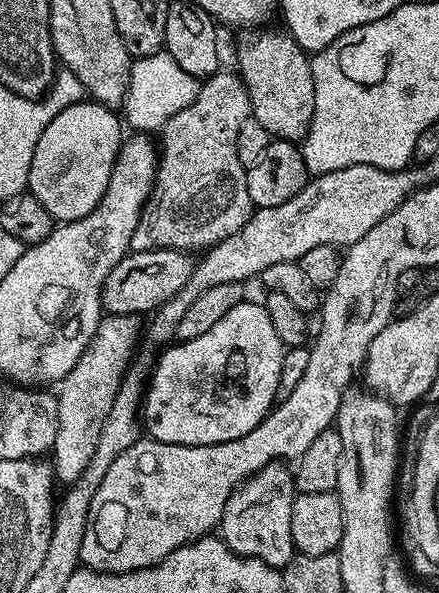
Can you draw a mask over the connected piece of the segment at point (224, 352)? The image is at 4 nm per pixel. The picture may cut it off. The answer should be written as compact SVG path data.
M251 299L240 301L238 307L230 307L230 311L226 311L226 315L222 315L222 319L218 319L218 323L214 323L214 327L206 331L206 335L198 335L189 341L169 344L159 354L144 395L142 425L147 436L153 441L178 443L179 445L213 445L214 443L226 443L230 439L242 439L242 435L246 435L246 431L254 431L254 427L258 427L258 423L262 423L265 415L277 404L276 392L278 391L278 379L282 375L282 359L285 352L286 346L278 339L278 331L274 331L274 323L270 323L270 315L266 315L263 304L256 302L255 305Z

